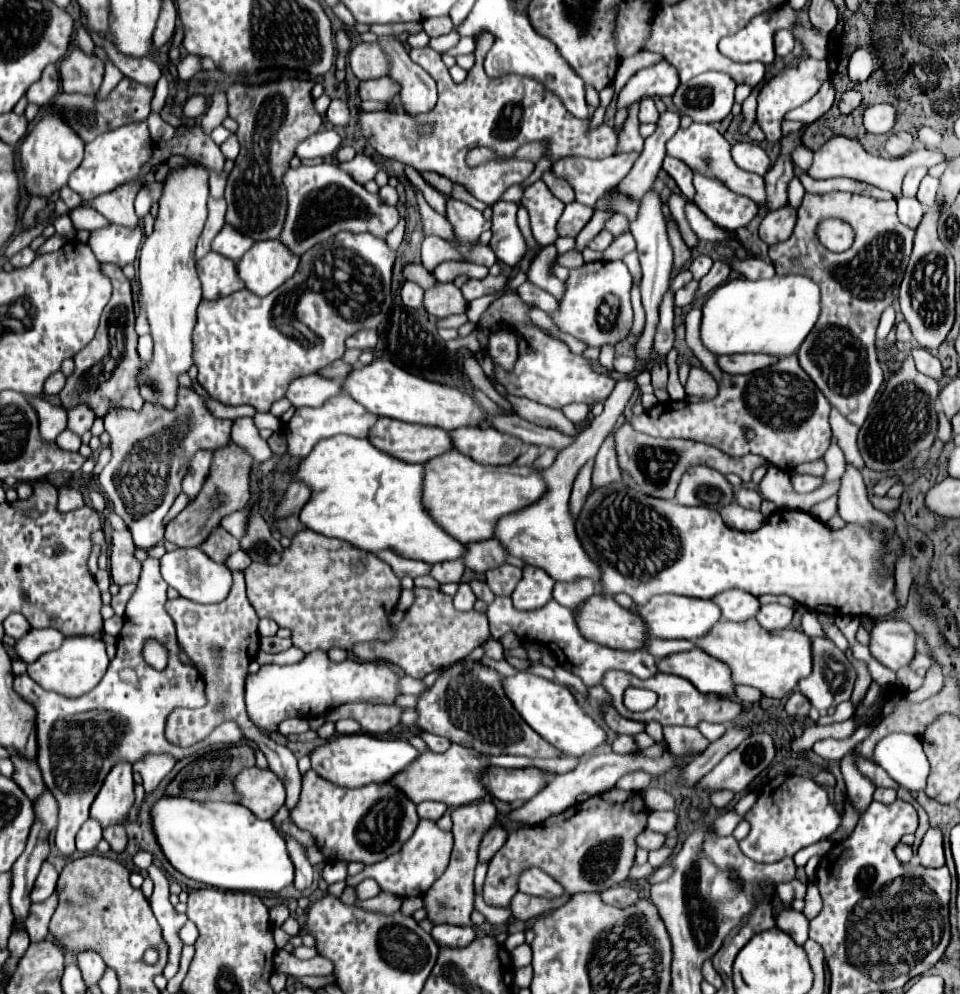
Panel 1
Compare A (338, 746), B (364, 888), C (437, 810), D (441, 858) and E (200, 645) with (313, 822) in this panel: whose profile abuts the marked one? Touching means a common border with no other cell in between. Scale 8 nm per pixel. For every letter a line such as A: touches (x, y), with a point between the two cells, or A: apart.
A: touches (346, 785)
B: apart
C: touches (416, 812)
D: touches (399, 849)
E: touches (299, 793)

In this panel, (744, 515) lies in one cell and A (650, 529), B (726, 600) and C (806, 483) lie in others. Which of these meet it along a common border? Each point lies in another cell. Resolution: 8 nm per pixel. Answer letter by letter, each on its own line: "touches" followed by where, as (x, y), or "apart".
A: touches (737, 529)
B: apart
C: apart

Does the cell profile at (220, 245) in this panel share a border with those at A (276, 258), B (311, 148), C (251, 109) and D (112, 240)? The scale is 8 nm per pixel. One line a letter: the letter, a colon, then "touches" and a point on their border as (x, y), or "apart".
A: touches (245, 251)
B: apart
C: touches (239, 231)
D: apart

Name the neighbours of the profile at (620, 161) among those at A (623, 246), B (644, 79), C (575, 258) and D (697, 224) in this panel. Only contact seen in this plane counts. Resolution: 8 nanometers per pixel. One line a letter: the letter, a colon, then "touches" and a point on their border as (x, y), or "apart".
A: apart
B: apart
C: apart
D: apart

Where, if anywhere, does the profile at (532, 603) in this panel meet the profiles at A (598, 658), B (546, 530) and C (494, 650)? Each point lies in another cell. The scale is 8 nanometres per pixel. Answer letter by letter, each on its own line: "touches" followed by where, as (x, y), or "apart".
A: touches (527, 610)
B: touches (543, 570)
C: apart

